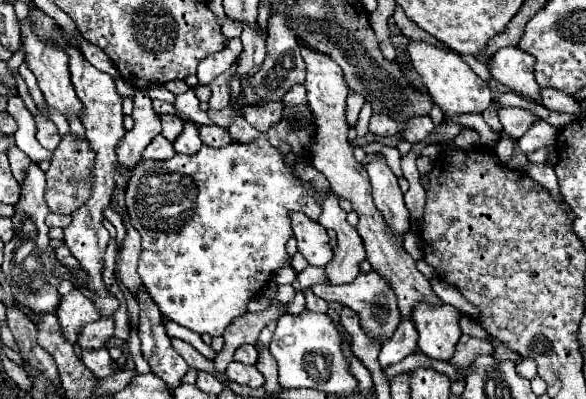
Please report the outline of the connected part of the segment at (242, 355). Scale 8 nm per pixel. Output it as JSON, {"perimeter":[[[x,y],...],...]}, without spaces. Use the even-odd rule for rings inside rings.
{"perimeter":[[[241,344],[241,346],[235,350],[233,360],[235,360],[235,362],[241,362],[241,364],[255,364],[255,362],[257,362],[257,348],[251,346],[251,344]]]}

